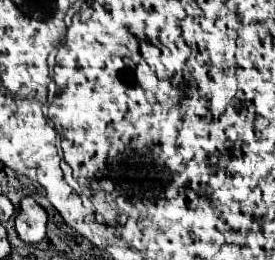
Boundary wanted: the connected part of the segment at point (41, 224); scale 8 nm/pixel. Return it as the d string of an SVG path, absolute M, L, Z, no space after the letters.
M26 196L20 204L20 216L16 216L16 232L20 240L28 244L42 242L46 238L46 210Z

